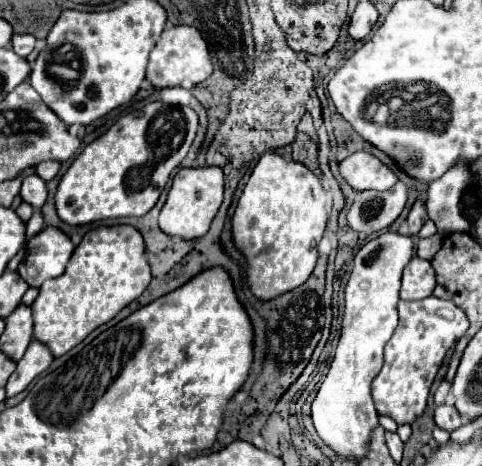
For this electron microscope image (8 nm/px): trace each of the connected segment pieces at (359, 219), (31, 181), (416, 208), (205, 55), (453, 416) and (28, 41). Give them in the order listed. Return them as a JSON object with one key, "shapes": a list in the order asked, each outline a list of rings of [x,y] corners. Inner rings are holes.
{"shapes":[[[[401,181],[389,191],[363,191],[355,195],[355,201],[347,213],[347,223],[353,231],[373,235],[387,229],[403,211],[407,203],[407,189]]],[[[37,175],[23,177],[23,185],[21,185],[21,191],[19,191],[19,197],[21,197],[21,201],[29,203],[31,207],[41,209],[45,199],[47,199],[45,181],[41,177],[37,177]]],[[[421,197],[421,199],[417,199],[417,203],[413,205],[413,209],[409,211],[409,217],[407,217],[409,235],[411,237],[417,237],[419,229],[423,227],[425,221],[427,221],[427,211],[425,211],[425,203],[423,203],[423,197]]],[[[177,25],[169,27],[161,33],[157,47],[149,55],[149,65],[147,65],[147,81],[155,89],[165,89],[165,87],[189,87],[205,81],[213,73],[211,65],[211,55],[207,49],[205,39],[195,27],[187,25]]],[[[451,401],[443,403],[443,405],[437,405],[435,407],[435,423],[445,429],[445,431],[455,431],[457,427],[463,425],[463,419],[459,415],[459,411],[455,411],[455,405]]],[[[13,35],[13,51],[19,57],[27,57],[35,49],[35,41],[33,35]]]]}

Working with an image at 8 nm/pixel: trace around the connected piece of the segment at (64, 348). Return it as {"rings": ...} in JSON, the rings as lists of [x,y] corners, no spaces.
{"rings":[[[129,225],[87,231],[73,251],[65,273],[41,285],[39,295],[31,305],[33,339],[47,345],[53,357],[61,357],[135,301],[151,281],[151,269],[143,247],[141,233]]]}

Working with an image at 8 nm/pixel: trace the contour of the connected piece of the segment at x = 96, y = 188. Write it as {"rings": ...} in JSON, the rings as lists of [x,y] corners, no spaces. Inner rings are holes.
{"rings":[[[151,103],[141,113],[121,117],[107,133],[91,141],[59,181],[55,211],[67,225],[103,219],[143,217],[157,203],[171,171],[185,159],[197,131],[197,113],[189,107]]]}

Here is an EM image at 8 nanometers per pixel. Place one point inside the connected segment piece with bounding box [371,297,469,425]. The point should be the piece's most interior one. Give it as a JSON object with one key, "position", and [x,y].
{"position":[427,329]}

